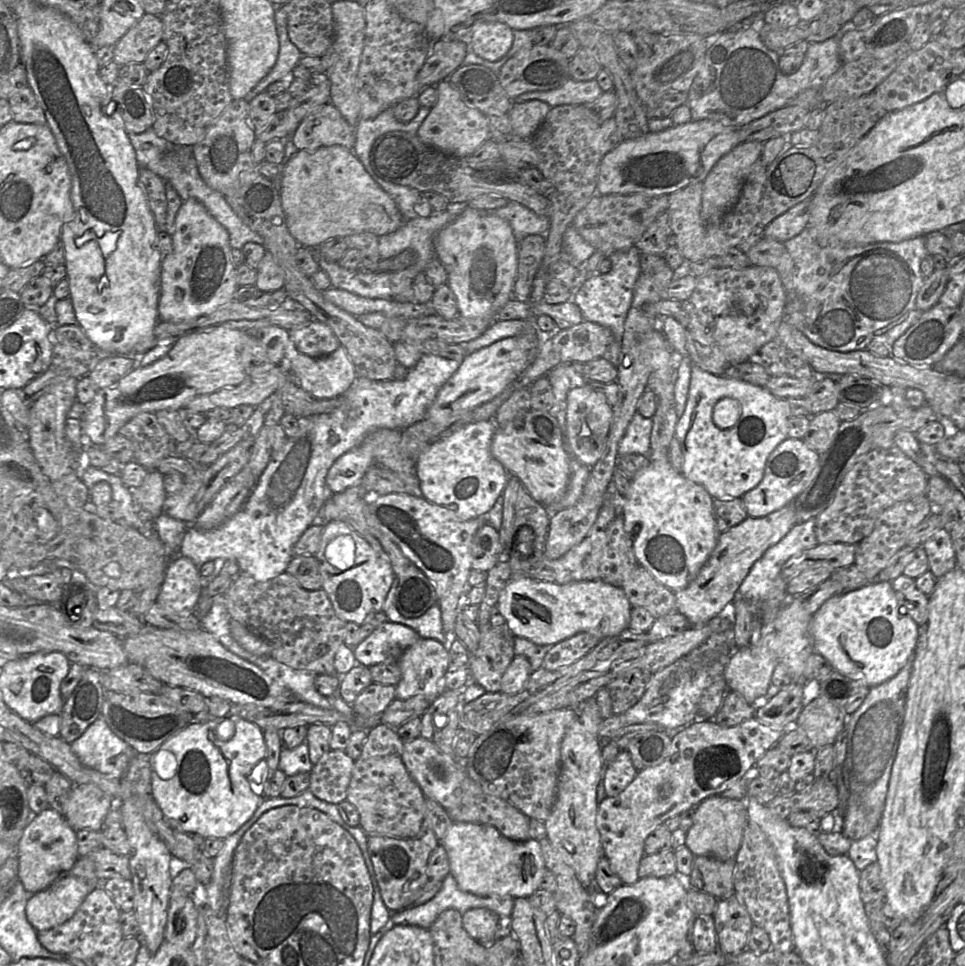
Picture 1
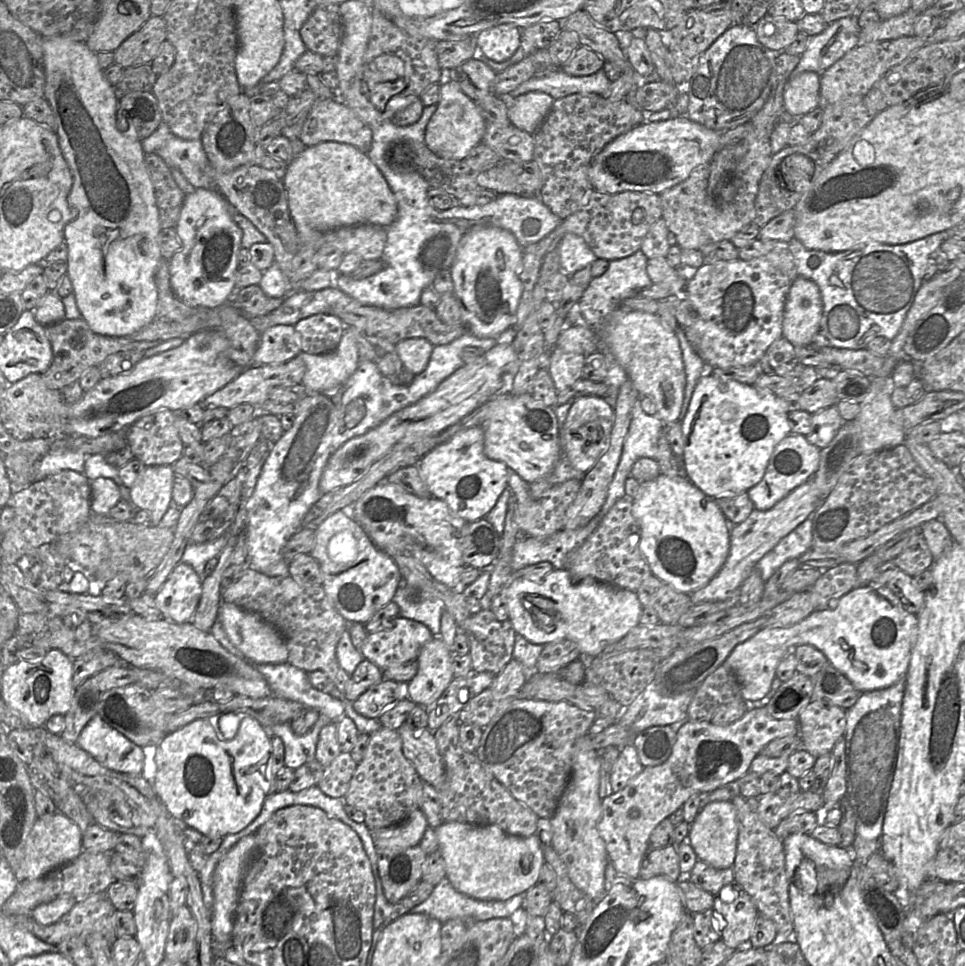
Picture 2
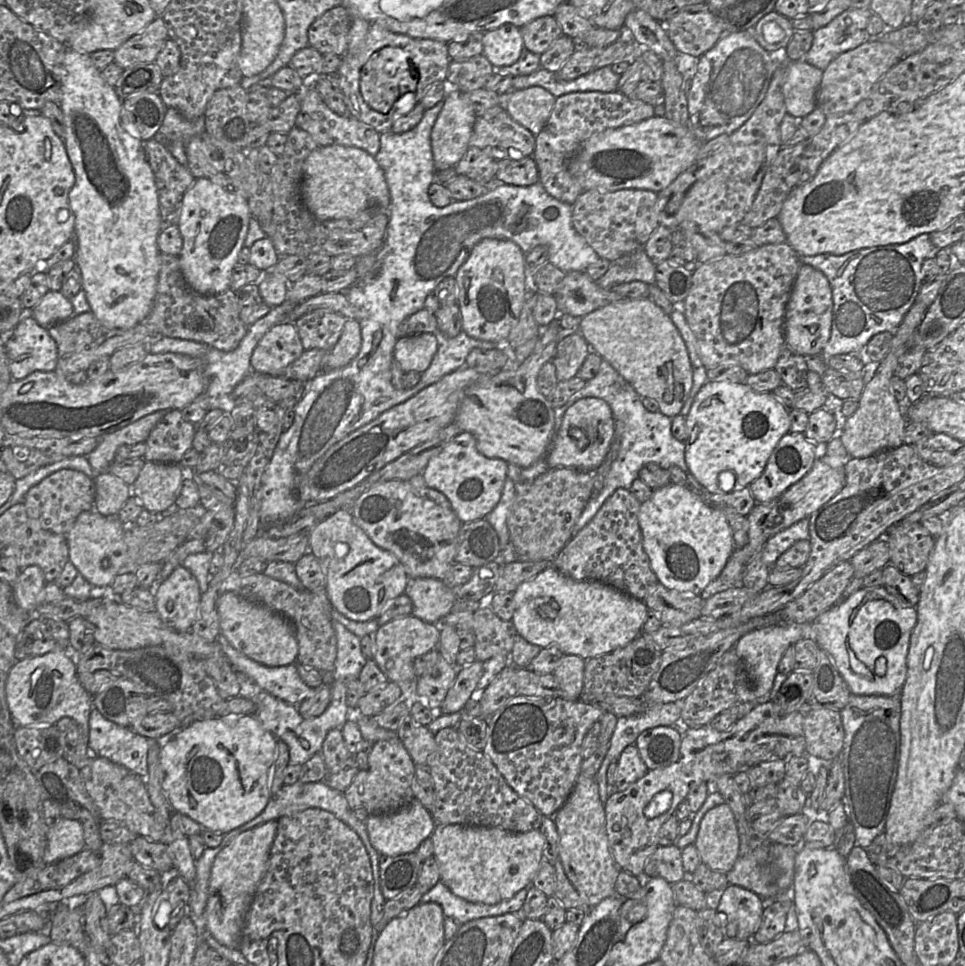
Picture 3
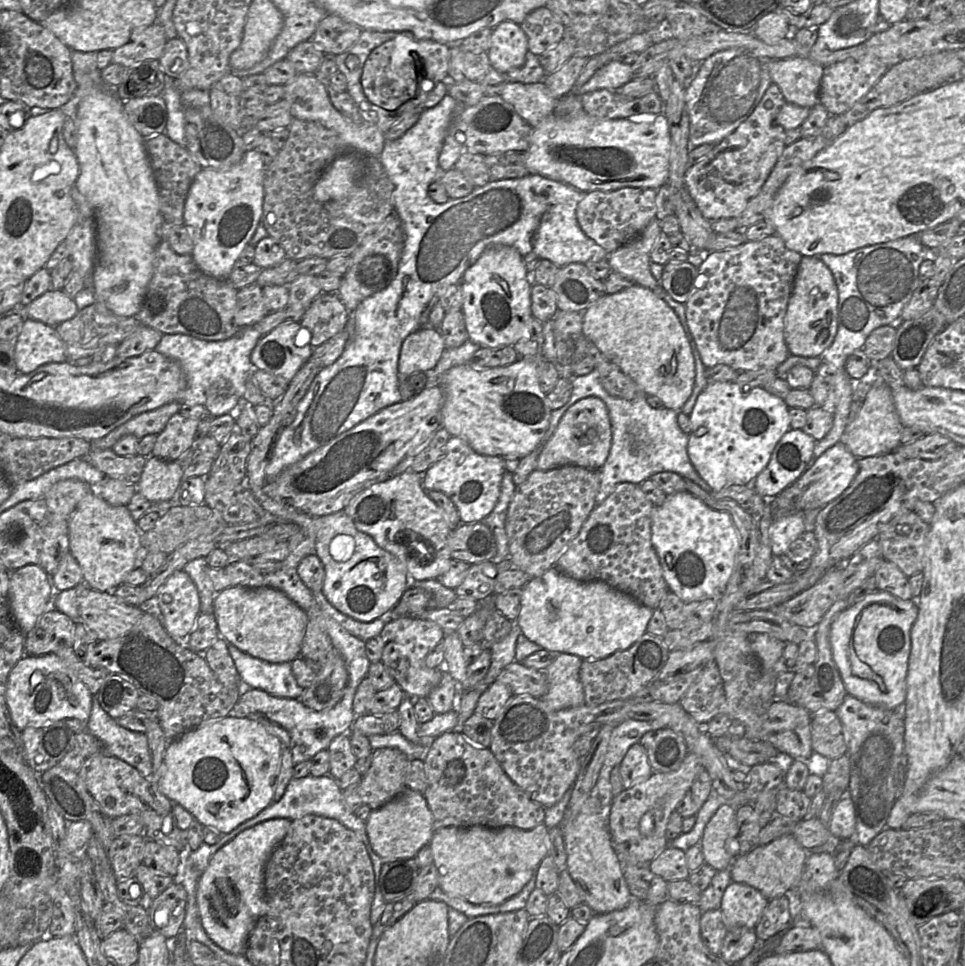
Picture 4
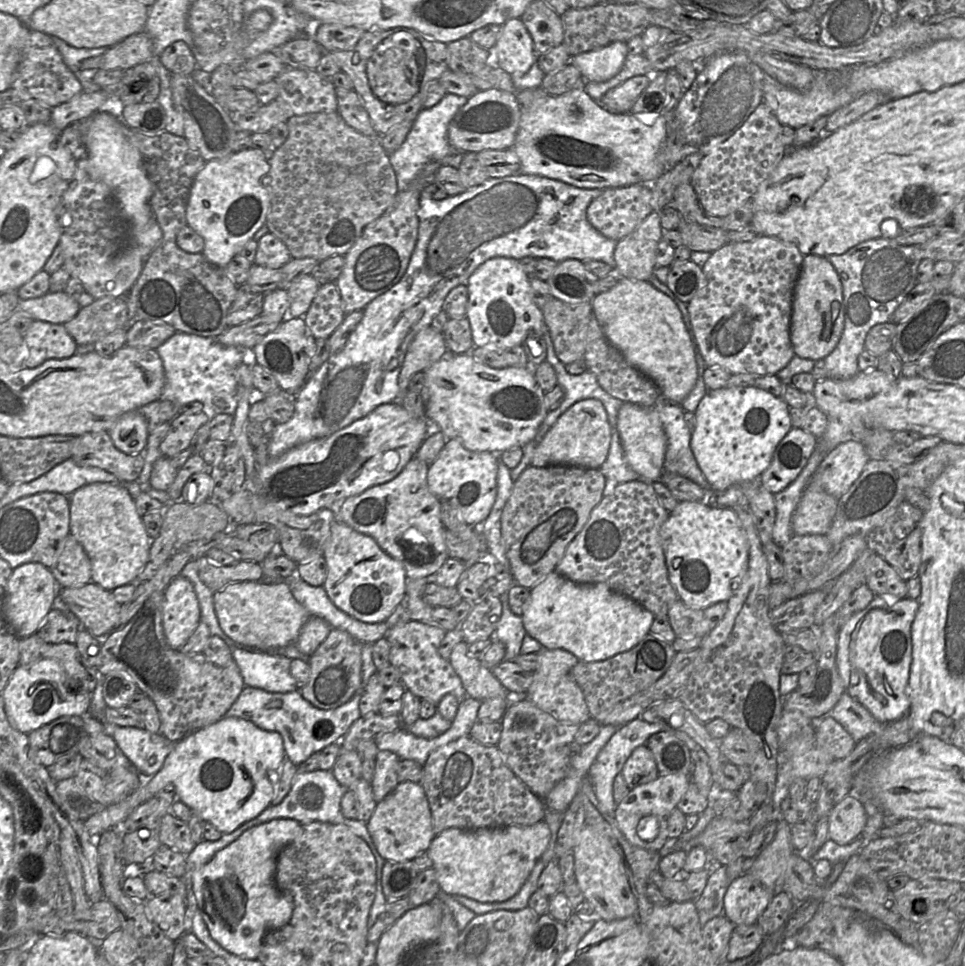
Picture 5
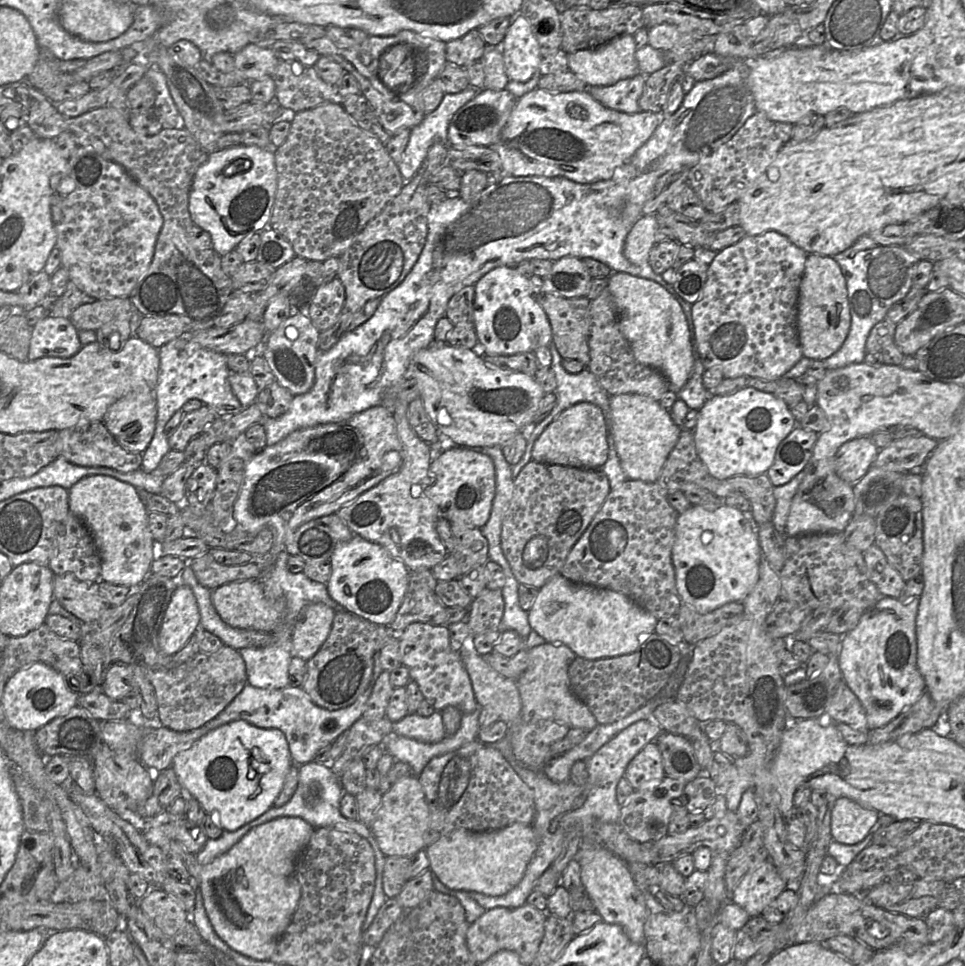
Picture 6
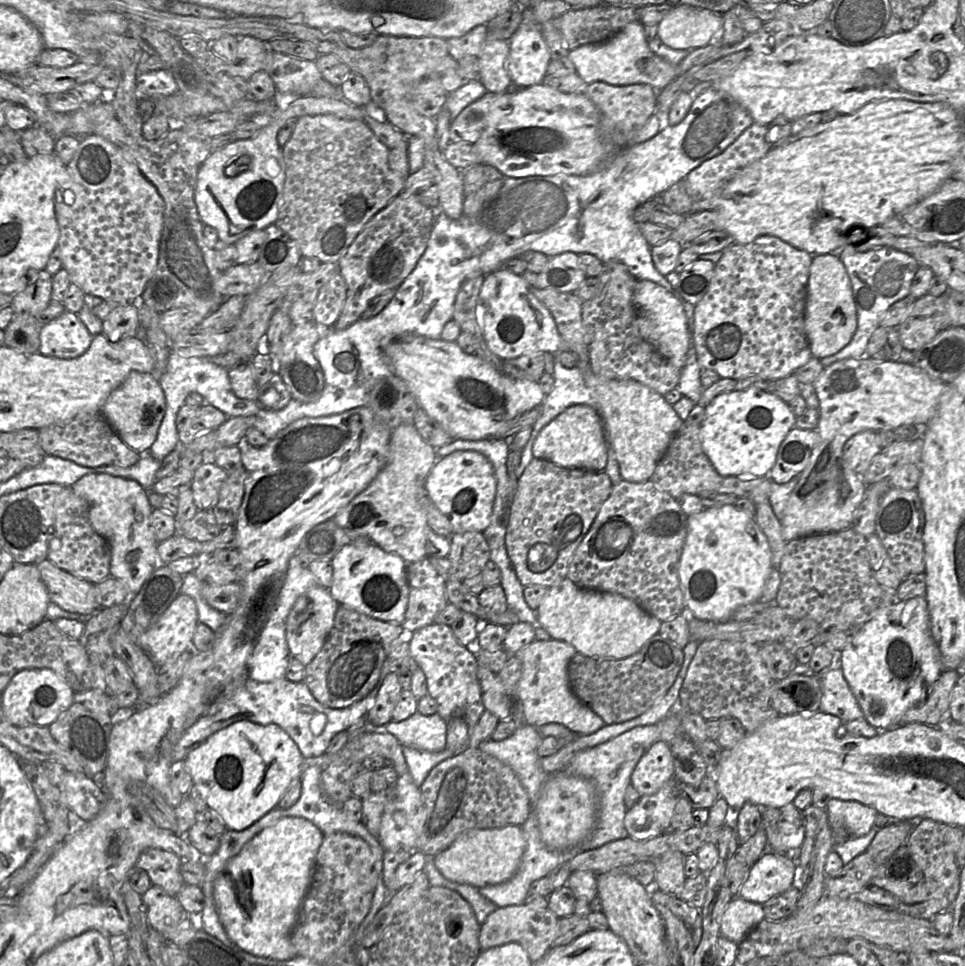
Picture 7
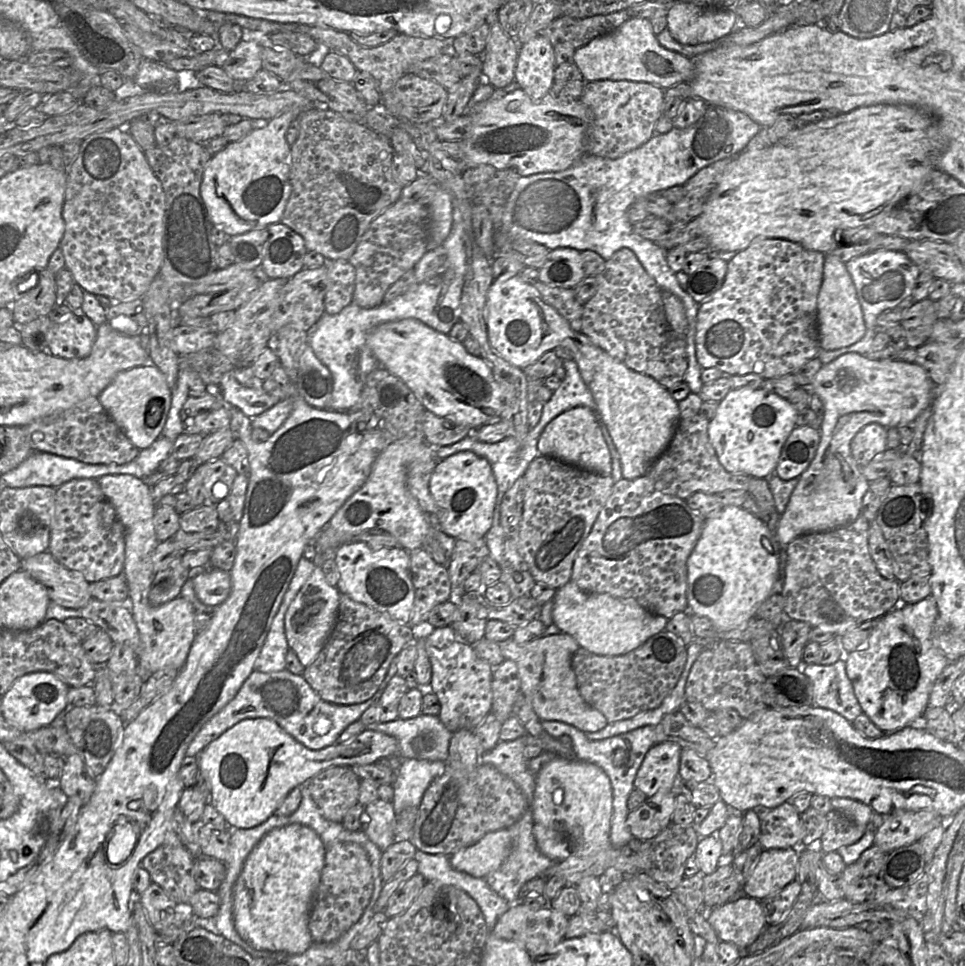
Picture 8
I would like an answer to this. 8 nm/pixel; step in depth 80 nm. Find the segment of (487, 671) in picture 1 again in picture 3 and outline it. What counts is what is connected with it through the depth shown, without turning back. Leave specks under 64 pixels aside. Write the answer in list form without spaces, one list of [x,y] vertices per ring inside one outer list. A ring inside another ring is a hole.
[[[491,608],[476,611],[450,611],[443,617],[455,629],[472,631],[475,635],[475,658],[485,662],[497,655],[510,656],[518,634],[512,620],[503,620]]]

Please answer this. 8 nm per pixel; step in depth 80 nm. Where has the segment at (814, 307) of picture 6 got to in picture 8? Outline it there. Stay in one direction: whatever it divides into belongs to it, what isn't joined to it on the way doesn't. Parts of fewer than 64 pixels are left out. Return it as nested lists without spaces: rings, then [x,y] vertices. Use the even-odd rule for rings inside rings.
[[[826,254],[823,280],[817,298],[817,328],[820,347],[836,350],[859,341],[866,332],[863,312],[856,289],[845,263],[834,254]]]

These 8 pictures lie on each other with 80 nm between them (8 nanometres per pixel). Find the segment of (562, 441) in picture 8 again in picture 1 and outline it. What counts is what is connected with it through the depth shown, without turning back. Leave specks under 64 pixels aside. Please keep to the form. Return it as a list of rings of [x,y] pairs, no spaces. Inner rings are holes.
[[[578,386],[569,390],[566,398],[566,427],[571,454],[587,467],[594,466],[603,454],[612,424],[613,407],[602,393],[590,386]]]

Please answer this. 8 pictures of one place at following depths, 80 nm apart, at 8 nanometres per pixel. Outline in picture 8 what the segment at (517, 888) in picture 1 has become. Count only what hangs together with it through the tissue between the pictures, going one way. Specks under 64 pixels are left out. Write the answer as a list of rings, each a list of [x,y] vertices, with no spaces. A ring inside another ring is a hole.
[[[509,829],[492,831],[475,844],[449,856],[451,866],[477,878],[485,878],[497,870],[512,850]]]

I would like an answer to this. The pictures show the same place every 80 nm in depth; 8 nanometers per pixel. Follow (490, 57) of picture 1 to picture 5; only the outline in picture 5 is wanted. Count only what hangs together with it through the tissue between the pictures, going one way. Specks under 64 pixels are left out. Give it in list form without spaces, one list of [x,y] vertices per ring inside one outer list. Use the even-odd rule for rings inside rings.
[[[512,18],[501,26],[492,54],[494,64],[510,75],[524,74],[537,62],[533,39],[521,18]]]

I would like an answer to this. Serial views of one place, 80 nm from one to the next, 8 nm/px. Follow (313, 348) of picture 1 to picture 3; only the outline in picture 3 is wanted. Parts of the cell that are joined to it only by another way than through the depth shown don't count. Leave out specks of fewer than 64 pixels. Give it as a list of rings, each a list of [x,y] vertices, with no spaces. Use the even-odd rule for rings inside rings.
[[[315,309],[294,323],[303,349],[329,351],[339,340],[346,318],[329,309]]]

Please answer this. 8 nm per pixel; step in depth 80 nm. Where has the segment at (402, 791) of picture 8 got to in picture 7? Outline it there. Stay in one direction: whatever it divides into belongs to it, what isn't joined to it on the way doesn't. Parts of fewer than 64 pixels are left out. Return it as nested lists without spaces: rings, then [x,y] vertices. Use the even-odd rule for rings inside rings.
[[[403,747],[403,755],[414,783],[421,787],[432,768],[441,761],[458,754],[447,748],[439,752],[428,752],[410,747]]]

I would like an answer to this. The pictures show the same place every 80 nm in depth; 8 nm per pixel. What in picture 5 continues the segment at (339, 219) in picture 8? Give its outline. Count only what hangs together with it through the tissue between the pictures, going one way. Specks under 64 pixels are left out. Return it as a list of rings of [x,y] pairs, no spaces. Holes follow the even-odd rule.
[[[338,112],[292,115],[287,124],[288,138],[269,160],[270,204],[265,224],[286,244],[292,258],[314,258],[322,262],[334,255],[345,255],[365,227],[378,219],[398,194],[396,174],[389,154],[379,139],[359,133]],[[338,167],[347,168],[349,174],[341,185],[330,187],[329,174]]]

